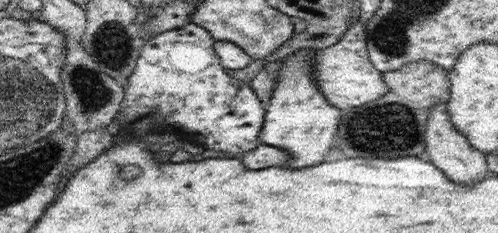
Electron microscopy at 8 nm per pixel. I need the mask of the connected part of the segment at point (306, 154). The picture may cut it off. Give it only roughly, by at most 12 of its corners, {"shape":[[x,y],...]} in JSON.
{"shape":[[314,49],[279,70],[260,133],[291,169],[328,154],[344,113],[318,88]]}

